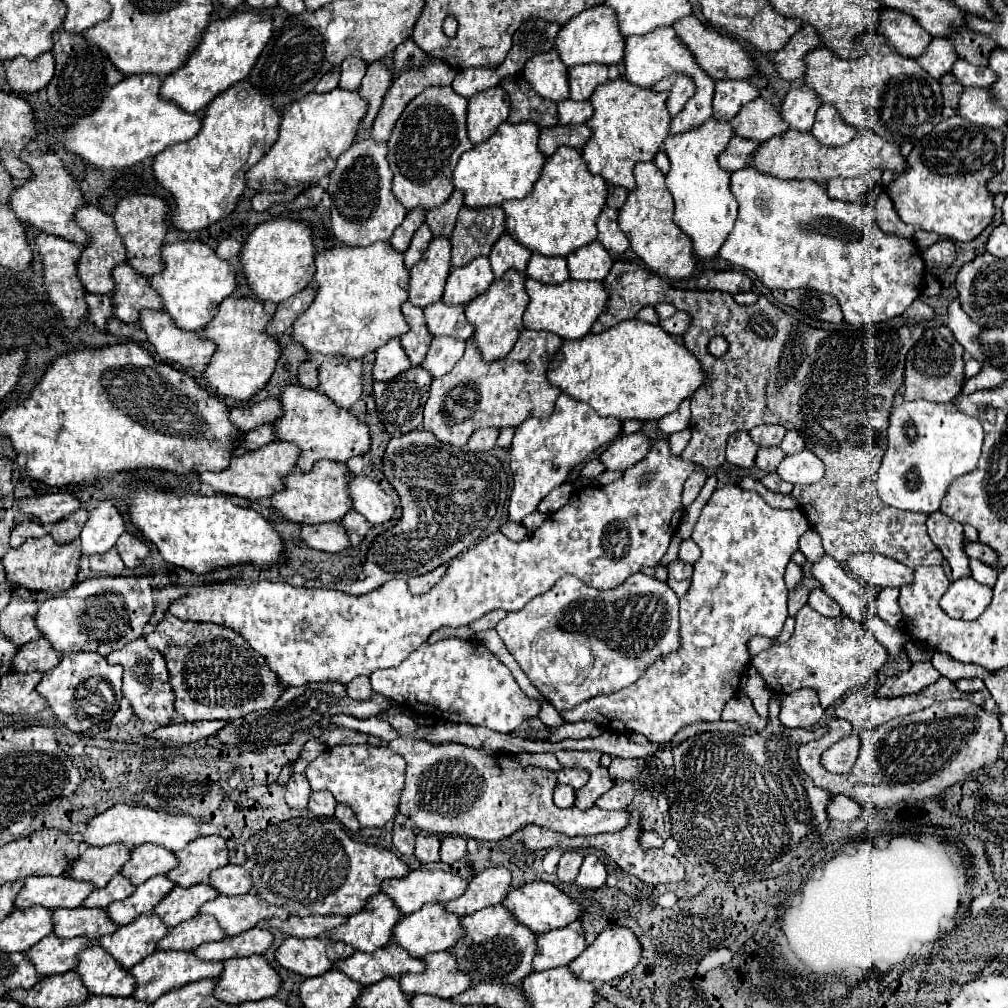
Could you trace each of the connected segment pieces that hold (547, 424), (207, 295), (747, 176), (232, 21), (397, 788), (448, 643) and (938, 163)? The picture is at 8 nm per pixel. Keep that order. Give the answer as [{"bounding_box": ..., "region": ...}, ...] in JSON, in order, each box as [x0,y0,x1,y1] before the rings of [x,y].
[{"bounding_box":[509,394,621,522],"region":[[[561,394],[555,402],[555,410],[549,418],[529,418],[515,428],[513,442],[509,446],[511,470],[513,470],[513,492],[509,498],[509,520],[521,522],[527,514],[535,512],[539,502],[557,486],[561,486],[571,470],[581,464],[591,452],[603,448],[621,432],[617,418],[601,418],[591,406]]]},{"bounding_box":[151,242,237,330],"region":[[[175,242],[163,246],[165,270],[151,276],[151,286],[159,292],[165,304],[165,312],[171,314],[173,322],[183,330],[201,330],[205,328],[219,304],[231,296],[237,288],[235,270],[229,262],[221,260],[213,248],[203,242]]]},{"bounding_box":[719,168,925,326],"region":[[[755,168],[733,172],[731,190],[739,202],[739,214],[719,256],[735,266],[751,270],[769,290],[813,288],[833,294],[839,300],[845,322],[855,326],[877,324],[901,316],[921,294],[925,264],[917,246],[909,238],[885,234],[875,222],[869,206],[833,200],[827,196],[827,190],[813,180],[777,180]]]},{"bounding_box":[161,14,273,114],"region":[[[233,14],[225,20],[211,22],[199,42],[199,46],[191,52],[191,58],[187,60],[187,66],[175,70],[163,80],[161,96],[175,102],[179,108],[195,114],[209,106],[209,102],[233,86],[239,80],[245,80],[251,72],[251,66],[255,66],[259,54],[263,52],[263,46],[273,36],[273,18],[269,14]]]},{"bounding_box":[305,746,405,828],"region":[[[333,746],[319,754],[305,770],[311,790],[329,790],[339,804],[347,804],[361,826],[381,828],[397,814],[399,796],[405,782],[403,756],[391,748],[377,746]]]},{"bounding_box":[371,638,539,732],"region":[[[445,638],[437,644],[423,644],[397,668],[377,670],[371,674],[375,692],[409,706],[431,718],[447,718],[449,722],[473,724],[495,732],[513,732],[527,718],[539,714],[539,700],[531,700],[517,686],[509,668],[503,666],[481,642]]]},{"bounding_box":[887,116,1003,242],"region":[[[953,116],[921,138],[907,162],[909,168],[887,186],[903,222],[957,242],[971,242],[991,224],[995,206],[987,182],[1003,170],[1001,130],[975,126]]]}]

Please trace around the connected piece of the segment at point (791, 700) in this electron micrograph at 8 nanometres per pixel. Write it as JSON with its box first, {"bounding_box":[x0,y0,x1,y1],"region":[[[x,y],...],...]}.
{"bounding_box":[779,690,823,728],"region":[[[795,690],[793,694],[783,694],[781,696],[781,712],[779,712],[779,722],[785,724],[787,728],[811,728],[823,718],[823,708],[815,696],[813,690]]]}

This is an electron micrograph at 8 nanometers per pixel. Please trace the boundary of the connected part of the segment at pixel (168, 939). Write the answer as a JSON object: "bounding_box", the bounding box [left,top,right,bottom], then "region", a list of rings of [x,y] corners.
{"bounding_box":[159,916,227,950],"region":[[[197,916],[171,928],[169,934],[159,942],[159,950],[193,950],[205,942],[221,942],[225,938],[227,934],[221,930],[215,918]]]}

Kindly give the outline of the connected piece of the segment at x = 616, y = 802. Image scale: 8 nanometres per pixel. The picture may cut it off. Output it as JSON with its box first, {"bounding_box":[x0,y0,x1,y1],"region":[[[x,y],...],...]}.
{"bounding_box":[595,780,635,810],"region":[[[629,780],[615,782],[609,792],[605,792],[601,798],[595,800],[595,806],[605,808],[605,810],[623,810],[631,804],[633,794],[635,794],[633,782],[629,782]]]}

